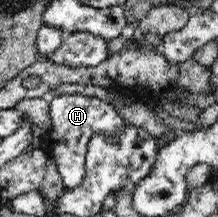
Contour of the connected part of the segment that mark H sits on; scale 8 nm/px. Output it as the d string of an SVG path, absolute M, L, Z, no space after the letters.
M81 94L54 96L50 100L49 116L51 128L42 136L39 148L44 149L54 158L57 170L63 179L64 188L67 190L81 186L85 178L87 144L91 136L93 134L113 136L113 132L121 132L123 126L128 124L111 103Z

